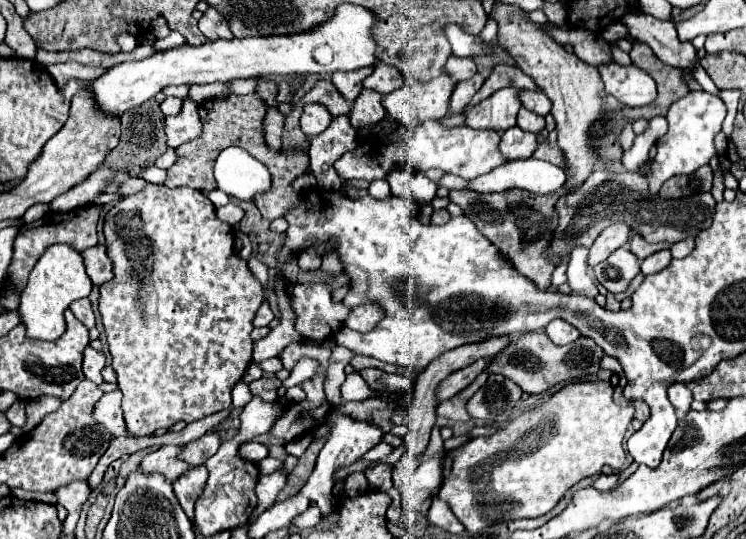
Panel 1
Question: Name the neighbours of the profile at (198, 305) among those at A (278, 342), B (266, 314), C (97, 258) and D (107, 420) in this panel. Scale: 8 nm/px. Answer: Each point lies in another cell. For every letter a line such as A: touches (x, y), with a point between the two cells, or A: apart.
A: touches (252, 351)
B: touches (256, 313)
C: touches (111, 265)
D: touches (122, 410)

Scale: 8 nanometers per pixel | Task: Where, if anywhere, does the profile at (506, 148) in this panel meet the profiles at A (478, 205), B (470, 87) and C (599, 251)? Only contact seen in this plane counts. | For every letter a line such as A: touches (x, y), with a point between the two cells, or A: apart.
A: apart
B: apart
C: apart

